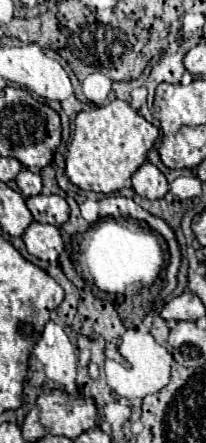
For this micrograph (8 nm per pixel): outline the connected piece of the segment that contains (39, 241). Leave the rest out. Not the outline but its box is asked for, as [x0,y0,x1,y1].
[22,221,64,263]

